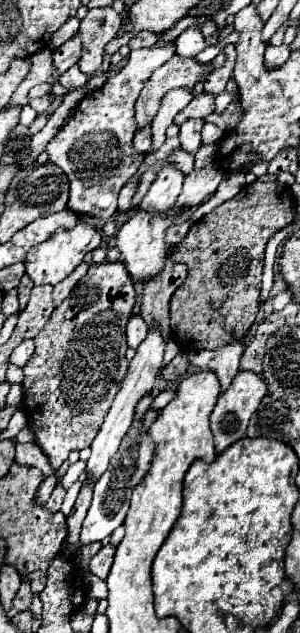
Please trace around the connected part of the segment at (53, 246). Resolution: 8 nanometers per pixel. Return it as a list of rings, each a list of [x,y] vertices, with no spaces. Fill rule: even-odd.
[[[86,223],[76,225],[76,229],[64,231],[60,229],[60,233],[54,233],[46,243],[36,245],[34,249],[30,249],[28,257],[26,257],[26,273],[32,279],[34,285],[56,285],[60,283],[64,277],[68,277],[68,273],[72,273],[72,269],[76,269],[76,265],[80,265],[84,261],[84,255],[94,251],[102,241],[102,235]]]

